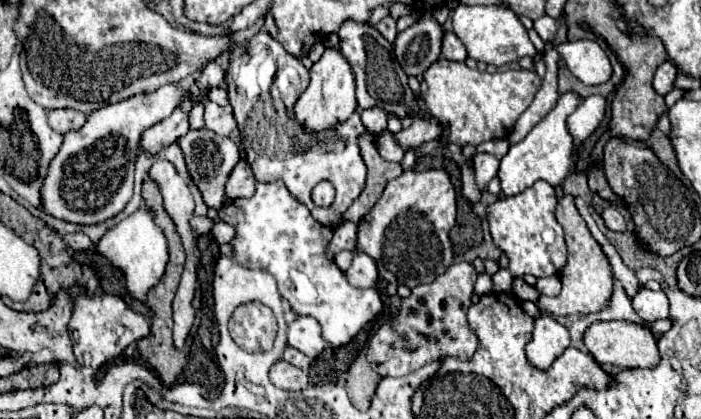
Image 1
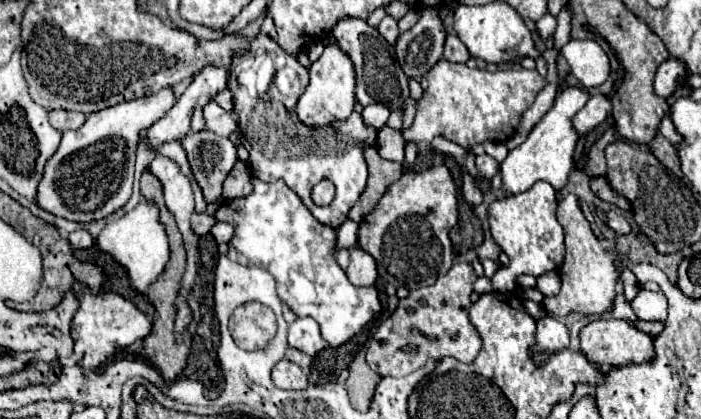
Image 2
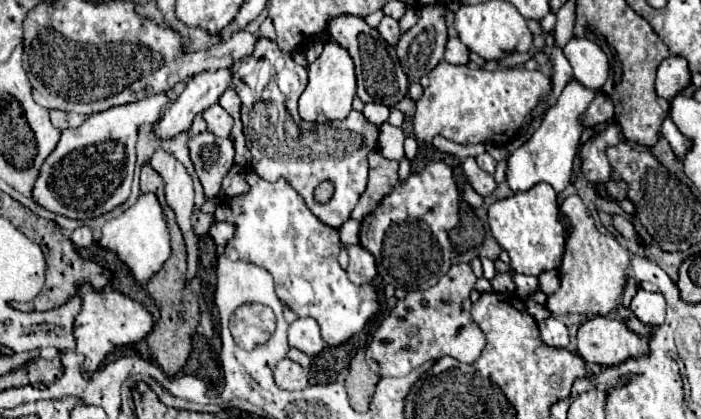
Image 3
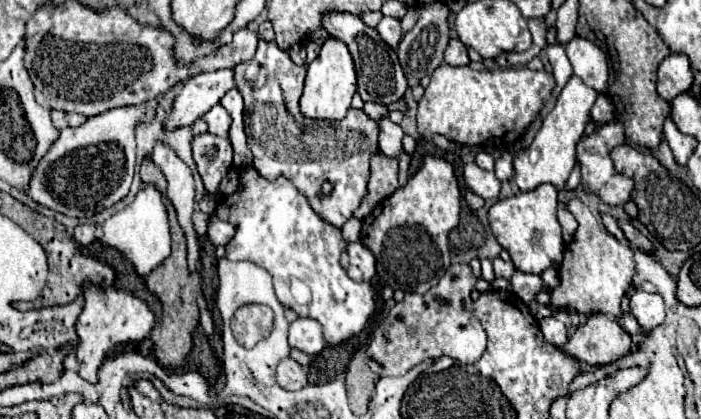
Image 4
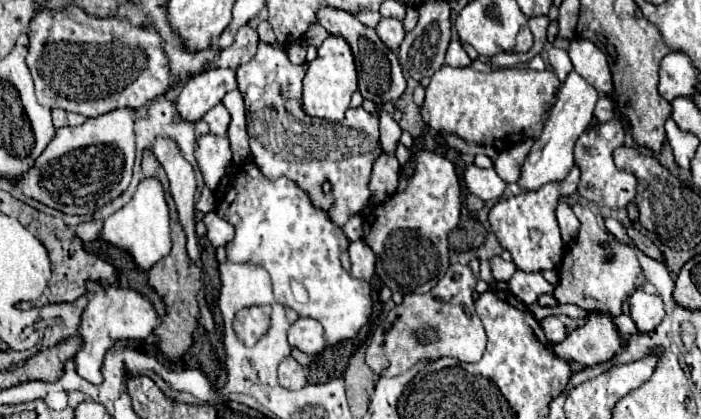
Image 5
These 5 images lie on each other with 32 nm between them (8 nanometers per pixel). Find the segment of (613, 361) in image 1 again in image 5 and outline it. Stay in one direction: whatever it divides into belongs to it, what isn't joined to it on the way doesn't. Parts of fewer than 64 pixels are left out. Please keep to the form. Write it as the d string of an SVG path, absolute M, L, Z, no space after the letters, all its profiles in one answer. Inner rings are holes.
M592 312L584 326L572 330L562 342L552 344L552 352L566 362L592 366L610 360L616 354L616 348L620 348L620 340L612 318L608 314Z

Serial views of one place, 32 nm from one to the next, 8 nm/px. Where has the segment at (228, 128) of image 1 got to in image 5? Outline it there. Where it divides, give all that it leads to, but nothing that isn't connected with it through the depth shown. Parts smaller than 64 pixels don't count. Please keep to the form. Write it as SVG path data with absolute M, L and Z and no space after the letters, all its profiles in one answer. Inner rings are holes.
M222 102L216 104L212 110L208 110L202 120L208 122L212 134L226 136L226 130L228 130L228 124L230 124L230 114L228 114L228 110L226 110L226 106Z

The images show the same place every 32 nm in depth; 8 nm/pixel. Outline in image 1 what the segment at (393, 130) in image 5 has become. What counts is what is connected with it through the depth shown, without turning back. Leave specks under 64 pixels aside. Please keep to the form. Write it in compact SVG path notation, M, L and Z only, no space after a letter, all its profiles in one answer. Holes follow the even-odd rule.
M386 128L378 138L376 138L376 146L378 146L378 152L384 160L390 160L390 162L400 162L402 156L404 156L404 150L402 146L398 144L398 140L394 138L394 134Z

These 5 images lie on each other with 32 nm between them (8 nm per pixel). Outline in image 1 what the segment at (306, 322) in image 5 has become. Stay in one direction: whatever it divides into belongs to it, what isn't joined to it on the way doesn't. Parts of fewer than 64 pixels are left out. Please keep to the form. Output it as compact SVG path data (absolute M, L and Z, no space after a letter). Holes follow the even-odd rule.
M296 318L288 326L288 346L298 348L310 358L318 356L326 348L324 338L320 336L320 324L314 318Z

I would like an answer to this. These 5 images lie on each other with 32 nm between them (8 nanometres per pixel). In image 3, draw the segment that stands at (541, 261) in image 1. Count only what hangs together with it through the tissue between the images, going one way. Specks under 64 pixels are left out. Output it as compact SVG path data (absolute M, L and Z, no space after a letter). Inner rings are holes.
M536 184L528 192L516 192L488 208L490 230L496 242L508 252L512 272L540 276L546 270L560 268L564 256L564 226L558 220L556 190L550 184ZM496 274L492 280L492 288L496 292L514 292L514 282L510 274Z

